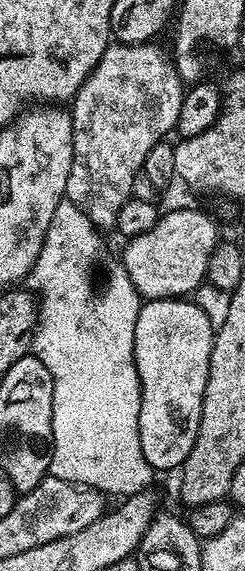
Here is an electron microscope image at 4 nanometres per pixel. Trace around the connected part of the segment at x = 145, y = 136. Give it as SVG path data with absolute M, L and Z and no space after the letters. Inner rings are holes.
M152 41L147 43L113 42L102 53L98 65L92 70L90 77L78 89L75 99L71 100L70 103L70 114L72 117L72 164L70 165L70 177L66 181L64 194L67 202L78 205L78 209L82 209L82 213L86 213L86 217L90 217L90 221L98 229L105 229L104 227L109 227L109 229L115 228L122 205L126 205L126 201L133 198L134 191L132 191L132 186L136 183L136 175L138 179L138 176L144 170L146 153L150 153L150 149L154 149L154 145L167 136L164 134L168 130L171 132L175 128L178 121L178 113L182 113L182 101L184 100L186 84L180 80L180 74L176 72L175 62L170 58L169 52L167 55L162 48L155 47L156 45Z

